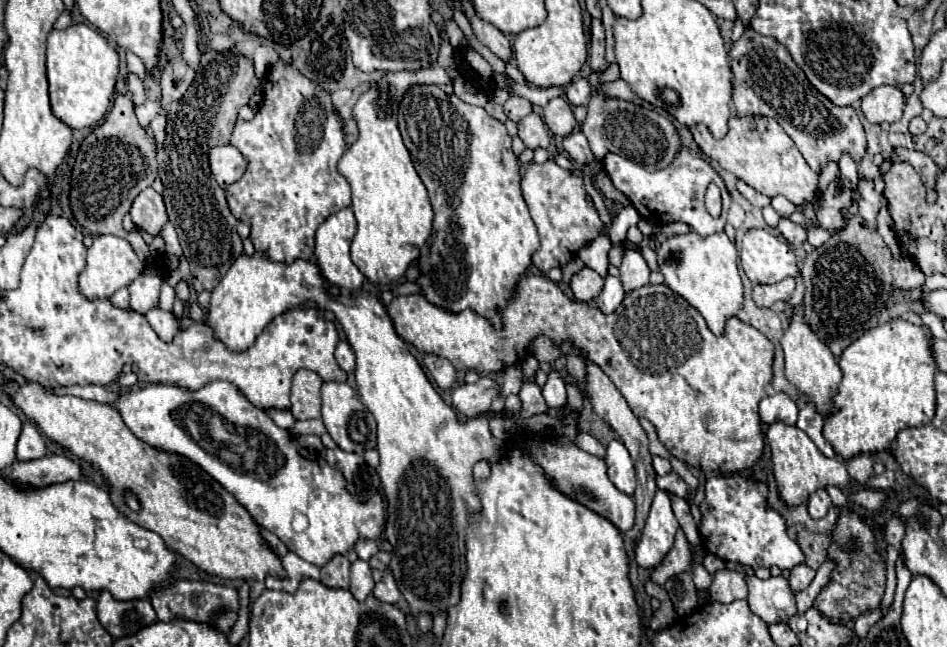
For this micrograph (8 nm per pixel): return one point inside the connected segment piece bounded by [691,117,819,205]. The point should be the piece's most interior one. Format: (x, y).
(756, 150)

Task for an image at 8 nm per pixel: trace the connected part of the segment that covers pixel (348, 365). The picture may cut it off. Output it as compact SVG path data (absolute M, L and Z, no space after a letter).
M339 341L337 349L335 349L335 359L337 359L339 367L341 367L345 373L353 373L353 369L355 369L355 353L353 353L353 349L349 347L347 341Z

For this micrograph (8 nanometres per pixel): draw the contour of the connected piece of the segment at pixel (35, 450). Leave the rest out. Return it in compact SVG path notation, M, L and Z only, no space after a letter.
M25 423L17 443L17 461L33 461L45 455L45 443L33 423Z

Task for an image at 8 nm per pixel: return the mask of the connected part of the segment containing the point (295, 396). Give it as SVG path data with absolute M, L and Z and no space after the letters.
M309 369L295 373L291 385L291 413L295 419L321 417L321 385L323 379Z

